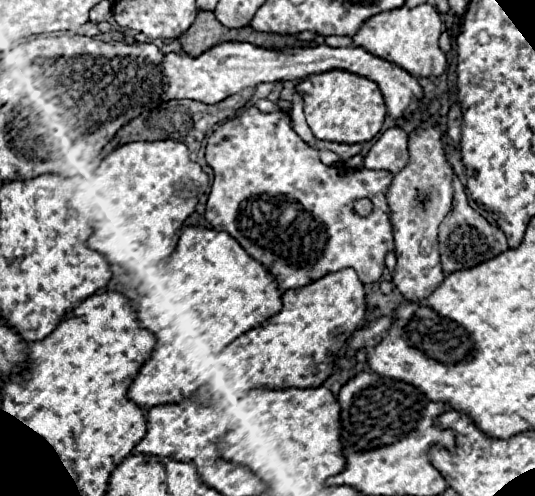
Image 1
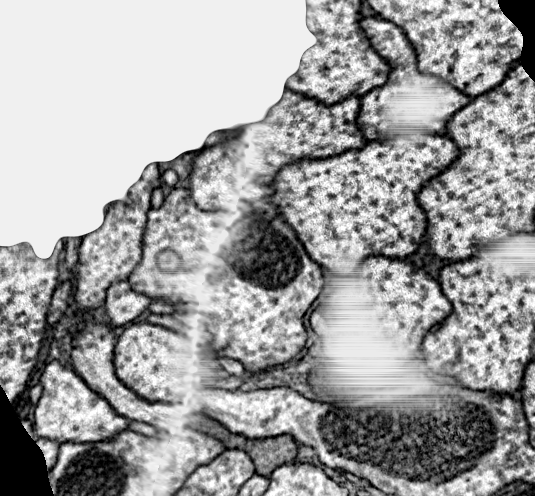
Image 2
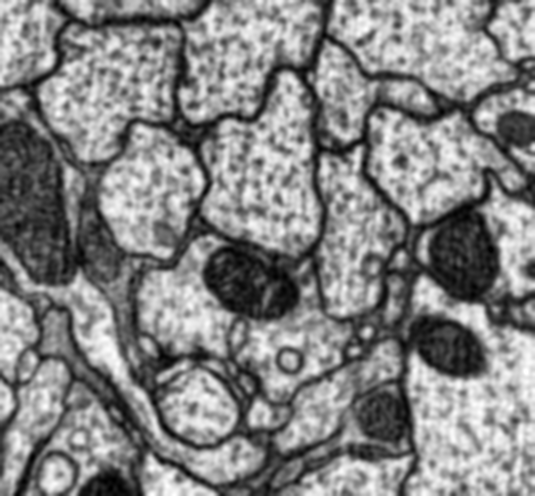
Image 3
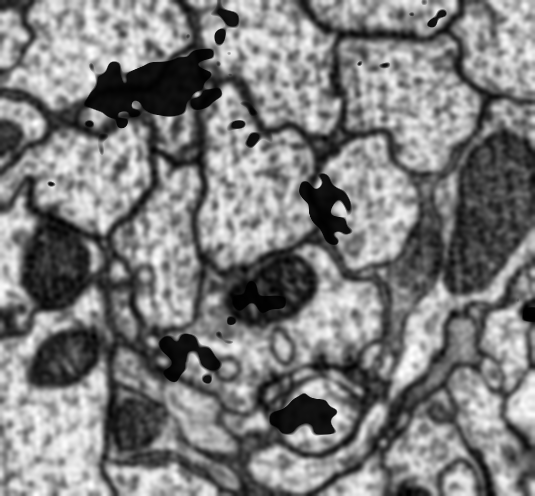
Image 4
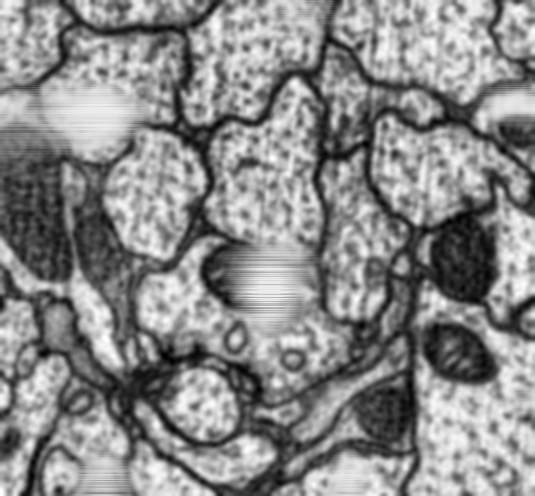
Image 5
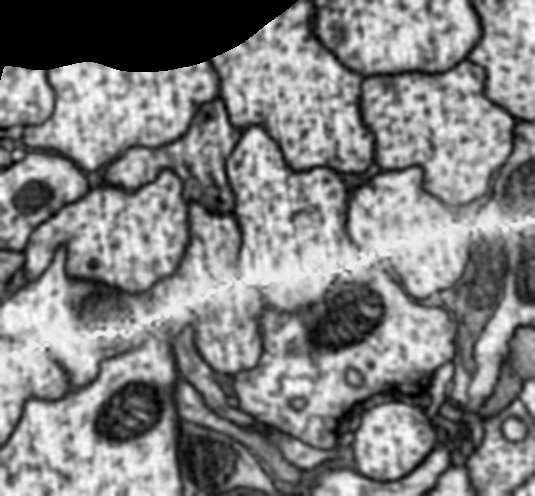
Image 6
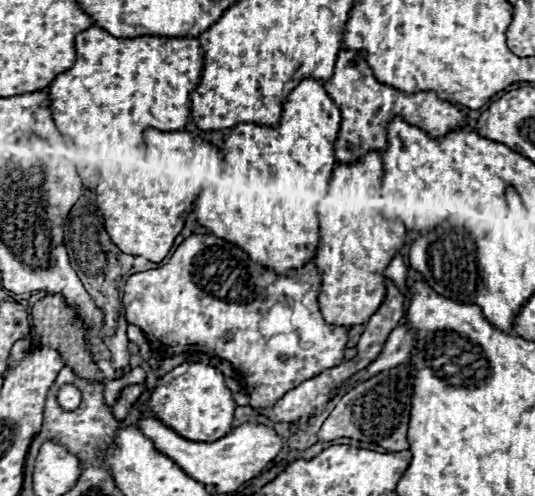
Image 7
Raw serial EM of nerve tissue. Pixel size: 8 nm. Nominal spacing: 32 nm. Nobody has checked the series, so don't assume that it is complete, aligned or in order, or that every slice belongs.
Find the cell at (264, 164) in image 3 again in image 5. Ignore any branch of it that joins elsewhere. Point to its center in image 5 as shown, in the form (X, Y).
(263, 194)

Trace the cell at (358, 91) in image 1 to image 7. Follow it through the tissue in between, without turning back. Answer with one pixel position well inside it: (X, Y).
(191, 400)

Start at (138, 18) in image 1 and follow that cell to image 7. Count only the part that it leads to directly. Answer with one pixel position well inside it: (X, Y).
(10, 323)

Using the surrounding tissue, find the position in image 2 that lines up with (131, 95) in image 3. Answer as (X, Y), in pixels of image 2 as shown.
(476, 300)

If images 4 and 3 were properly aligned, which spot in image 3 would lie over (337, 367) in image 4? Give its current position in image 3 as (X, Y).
(181, 357)

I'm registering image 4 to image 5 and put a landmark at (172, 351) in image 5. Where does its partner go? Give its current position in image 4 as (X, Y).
(346, 361)

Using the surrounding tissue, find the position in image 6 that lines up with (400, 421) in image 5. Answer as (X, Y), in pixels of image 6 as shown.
(196, 472)

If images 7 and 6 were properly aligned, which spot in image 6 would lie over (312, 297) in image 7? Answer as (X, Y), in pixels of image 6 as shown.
(265, 344)

